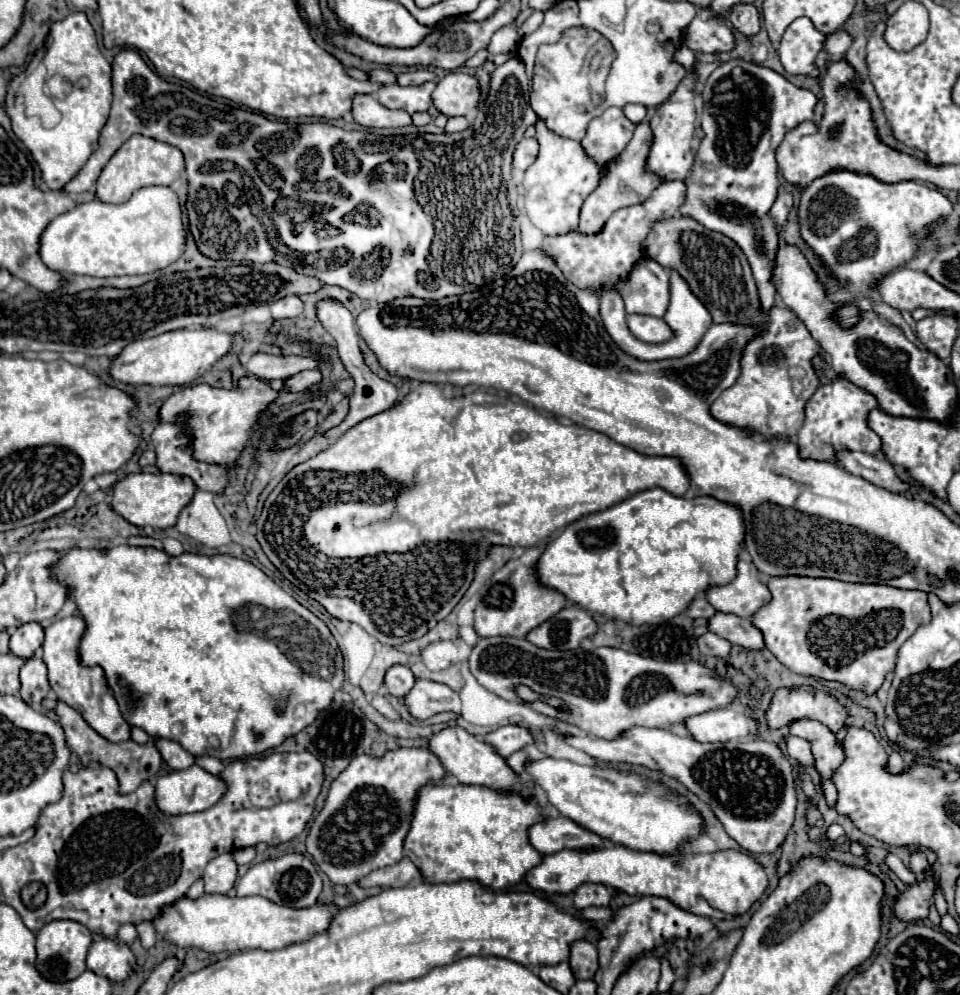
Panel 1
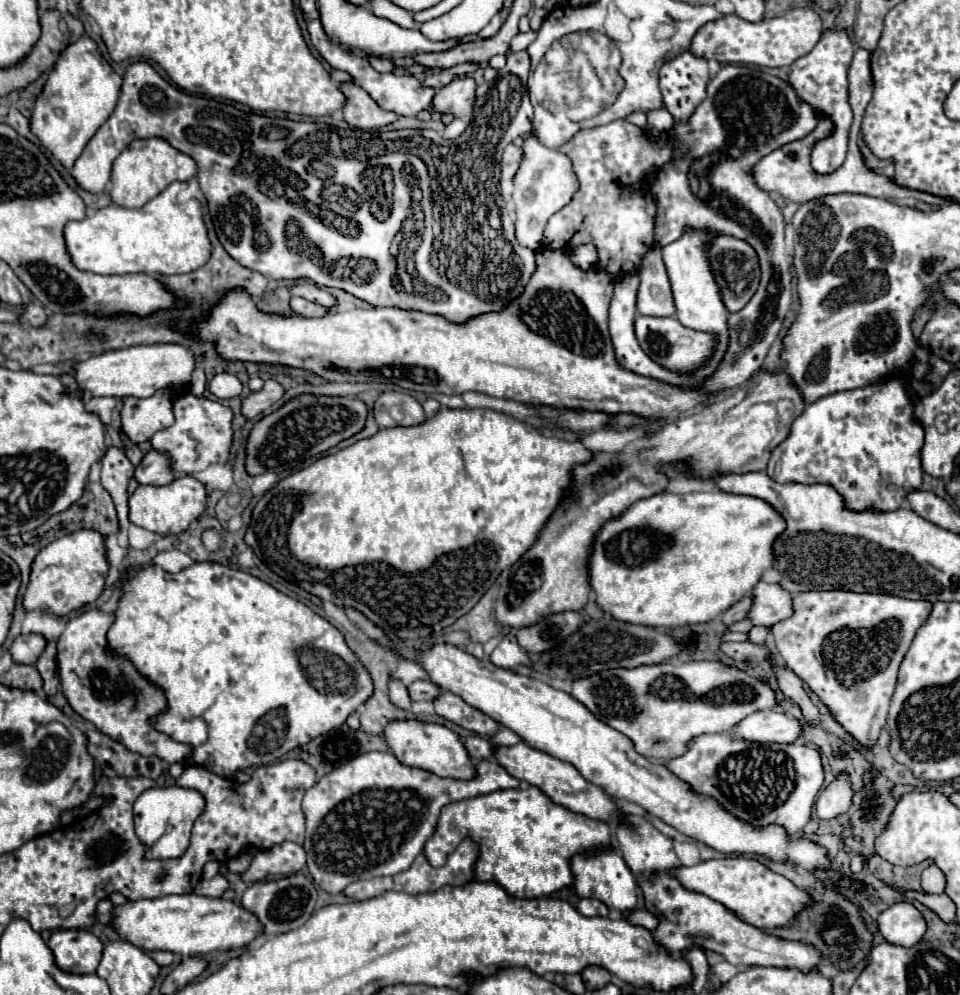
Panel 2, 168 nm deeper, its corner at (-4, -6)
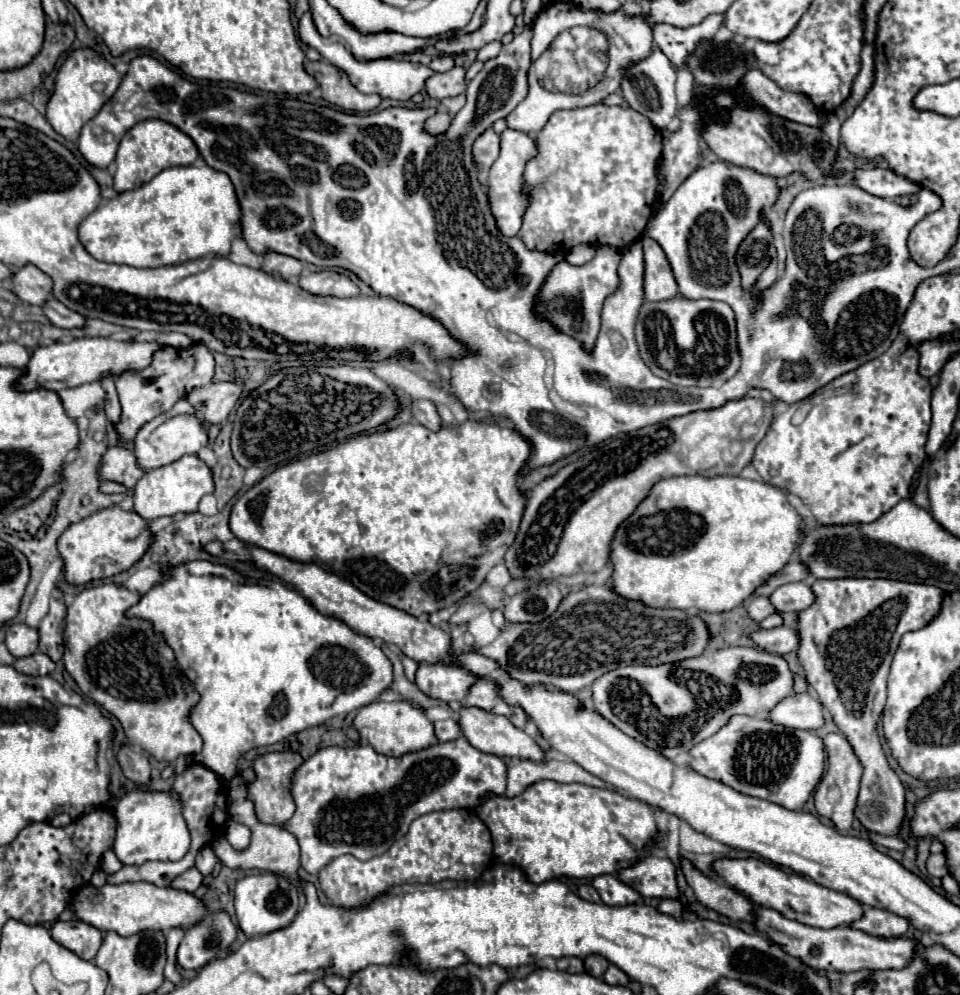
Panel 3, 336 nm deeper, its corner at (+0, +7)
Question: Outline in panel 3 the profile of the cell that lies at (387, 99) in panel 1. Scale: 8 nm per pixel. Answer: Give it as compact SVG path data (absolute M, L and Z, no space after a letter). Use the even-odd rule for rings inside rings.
M306 12L300 18L298 34L300 34L300 40L304 44L308 44L310 48L316 48L324 56L324 60L328 60L330 64L336 64L340 70L348 72L348 78L352 80L352 84L356 84L356 88L360 88L360 92L364 92L364 94L380 94L382 98L392 98L392 100L410 100L414 94L418 94L418 92L424 90L426 80L434 74L424 64L414 64L414 62L404 62L404 60L392 60L392 58L356 60L352 56L352 52L348 52L344 48L344 44L330 42L328 38L320 36L320 32L314 26L314 20L312 20L312 14L310 12Z

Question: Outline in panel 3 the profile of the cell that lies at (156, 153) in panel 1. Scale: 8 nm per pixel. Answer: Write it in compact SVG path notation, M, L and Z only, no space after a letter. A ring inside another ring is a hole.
M144 120L130 128L124 138L120 140L116 152L116 174L114 174L114 190L126 192L140 188L142 184L150 182L156 174L170 166L188 166L198 158L198 148L190 136L174 128L164 120Z

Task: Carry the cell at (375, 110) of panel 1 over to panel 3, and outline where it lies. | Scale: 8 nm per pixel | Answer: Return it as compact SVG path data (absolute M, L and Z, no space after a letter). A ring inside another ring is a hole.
M324 60L306 62L306 72L318 80L324 100L340 106L346 112L370 112L376 110L382 102L378 94L362 94L356 86L352 86L348 76L340 68Z

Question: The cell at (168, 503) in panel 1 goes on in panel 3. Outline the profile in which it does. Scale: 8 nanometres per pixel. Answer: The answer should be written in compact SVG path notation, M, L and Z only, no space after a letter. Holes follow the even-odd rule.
M182 456L168 466L144 472L144 476L134 486L134 512L146 520L174 516L178 512L196 512L200 498L210 492L214 492L210 468L198 456Z

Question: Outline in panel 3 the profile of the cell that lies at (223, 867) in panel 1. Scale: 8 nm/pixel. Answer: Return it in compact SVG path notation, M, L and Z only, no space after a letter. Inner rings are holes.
M190 868L188 872L180 874L180 876L178 876L178 878L172 882L172 886L174 886L174 888L178 888L178 890L196 892L196 890L200 888L202 880L204 880L204 876L200 874L200 870L198 870L198 868Z

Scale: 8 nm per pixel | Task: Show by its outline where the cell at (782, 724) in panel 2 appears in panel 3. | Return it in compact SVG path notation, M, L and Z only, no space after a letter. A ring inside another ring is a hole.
M808 692L792 694L772 708L768 720L786 728L816 730L824 724L824 708Z

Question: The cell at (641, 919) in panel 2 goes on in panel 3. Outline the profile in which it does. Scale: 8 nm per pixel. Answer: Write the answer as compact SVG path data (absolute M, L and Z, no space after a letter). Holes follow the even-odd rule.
M660 900L656 910L662 914L670 914L670 916L682 916L682 904L676 900Z

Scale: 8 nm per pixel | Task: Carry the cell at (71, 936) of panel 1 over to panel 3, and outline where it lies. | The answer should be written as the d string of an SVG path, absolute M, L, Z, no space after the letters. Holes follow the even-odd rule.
M58 920L52 926L50 934L60 946L68 948L82 960L92 960L102 944L100 930L82 920L70 920L70 922Z

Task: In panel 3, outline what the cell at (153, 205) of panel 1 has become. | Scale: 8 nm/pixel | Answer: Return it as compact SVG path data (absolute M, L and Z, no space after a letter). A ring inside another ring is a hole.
M210 166L166 168L148 184L102 202L78 226L78 238L90 256L102 262L128 264L138 268L180 264L202 256L226 256L230 252L230 242L234 236L240 236L240 206L232 182L228 180L228 176L224 176L224 172L216 172Z

